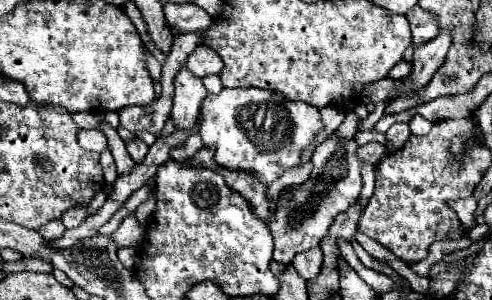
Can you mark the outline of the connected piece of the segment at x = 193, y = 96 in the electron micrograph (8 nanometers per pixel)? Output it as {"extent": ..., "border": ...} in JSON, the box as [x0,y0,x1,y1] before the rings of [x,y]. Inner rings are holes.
{"extent":[170,69,206,131],"border":[[[180,69],[174,79],[174,107],[170,113],[170,119],[178,131],[188,131],[198,125],[200,117],[200,103],[206,97],[206,87],[198,77],[194,77],[190,71]]]}

